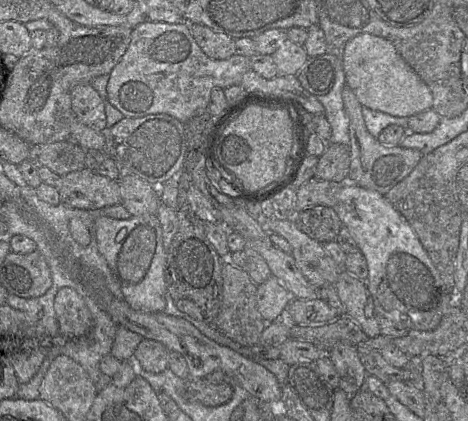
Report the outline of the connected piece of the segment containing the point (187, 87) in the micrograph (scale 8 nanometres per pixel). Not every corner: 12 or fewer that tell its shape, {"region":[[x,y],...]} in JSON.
{"region":[[146,20],[110,72],[124,117],[186,123],[249,58],[209,58],[186,22]]}

